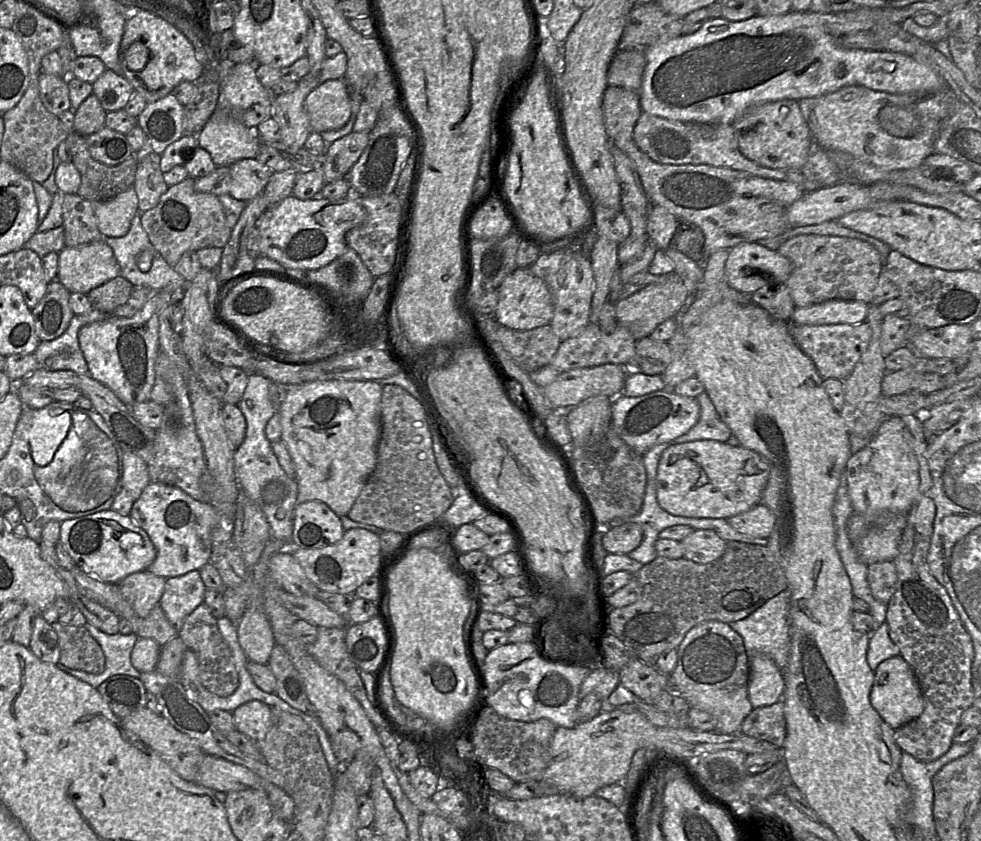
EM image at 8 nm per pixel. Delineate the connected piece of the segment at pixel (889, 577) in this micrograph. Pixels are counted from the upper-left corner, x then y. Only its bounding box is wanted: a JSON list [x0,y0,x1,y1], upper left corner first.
[867,561,897,605]

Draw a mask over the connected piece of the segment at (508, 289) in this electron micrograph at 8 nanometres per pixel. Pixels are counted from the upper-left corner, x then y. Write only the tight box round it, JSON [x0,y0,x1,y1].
[494,268,554,331]

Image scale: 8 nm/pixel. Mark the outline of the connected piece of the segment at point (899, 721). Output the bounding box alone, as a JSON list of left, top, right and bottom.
[870,655,924,730]

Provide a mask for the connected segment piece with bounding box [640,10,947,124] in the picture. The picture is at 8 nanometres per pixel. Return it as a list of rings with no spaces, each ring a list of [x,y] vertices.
[[[792,10],[784,15],[756,15],[742,21],[729,21],[723,17],[714,18],[709,19],[699,30],[692,34],[680,34],[666,42],[649,47],[645,50],[647,64],[640,91],[640,105],[642,111],[672,121],[732,124],[741,114],[752,106],[780,100],[799,101],[803,98],[832,93],[846,86],[861,85],[890,94],[934,93],[947,87],[945,79],[938,69],[920,63],[908,54],[886,50],[846,49],[842,47],[840,37],[836,37],[826,30],[826,24],[820,20],[821,14],[822,13],[816,13],[811,10]]]

